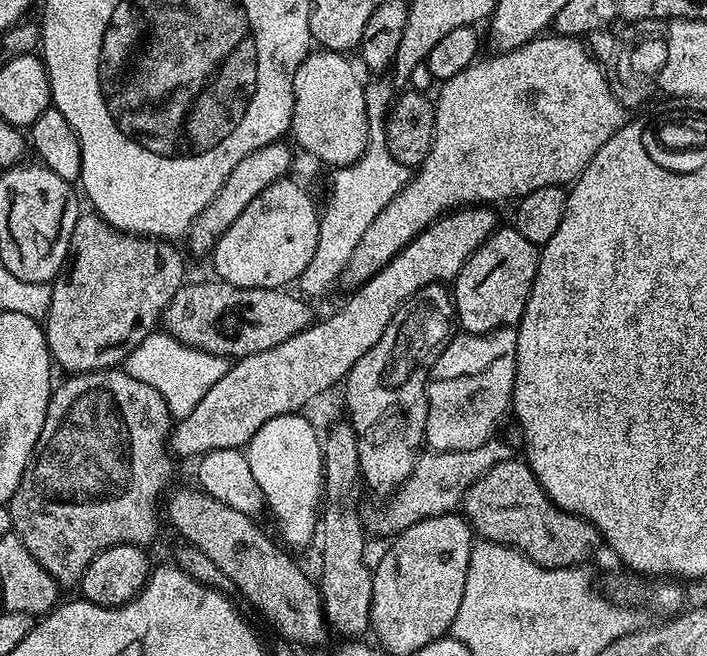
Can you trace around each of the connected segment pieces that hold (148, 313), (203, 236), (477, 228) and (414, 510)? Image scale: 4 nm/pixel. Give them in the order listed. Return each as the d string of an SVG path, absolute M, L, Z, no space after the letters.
M82 214L74 226L74 234L70 234L70 246L68 247L68 258L60 273L51 285L52 297L48 307L48 315L43 321L42 327L44 337L48 339L48 350L52 353L52 359L57 365L65 368L65 373L75 374L77 372L104 372L108 368L123 365L124 359L139 346L147 336L157 331L161 323L166 306L178 294L178 290L183 288L186 283L184 277L184 256L176 249L177 245L172 242L165 242L159 238L145 238L133 236L126 232L117 232L111 228L100 216L95 214Z
M277 142L262 146L246 154L246 158L242 158L242 162L238 162L238 166L230 170L230 178L226 178L222 190L218 190L218 194L208 203L206 210L202 210L202 214L192 224L190 241L192 240L194 251L211 253L218 238L226 230L230 230L234 222L238 222L238 214L242 214L242 210L246 210L246 206L250 206L250 202L254 202L254 198L258 198L258 194L266 190L266 186L270 186L276 180L285 179L291 173L288 171L292 168L292 152L286 145L287 143Z
M471 205L445 213L415 236L382 270L372 275L366 283L359 285L350 300L338 312L322 322L317 321L268 350L239 357L229 367L228 372L222 374L222 378L218 378L218 382L214 382L210 390L206 390L202 402L198 402L198 406L194 406L190 414L179 417L178 423L170 433L171 451L177 457L180 455L196 458L212 450L243 449L252 441L254 434L258 434L258 430L266 426L270 418L293 415L301 411L310 399L333 389L336 382L341 383L347 377L349 370L366 354L366 350L377 344L390 319L397 312L398 305L427 285L455 279L462 266L499 227L500 221L492 211L494 210L488 206Z
M493 438L469 452L429 451L427 455L421 455L417 459L416 467L408 481L401 484L387 501L389 504L385 506L384 517L380 520L382 531L399 534L414 526L414 522L422 522L431 516L455 513L461 507L464 492L469 486L478 478L482 478L498 461L513 459L514 452L499 438Z

